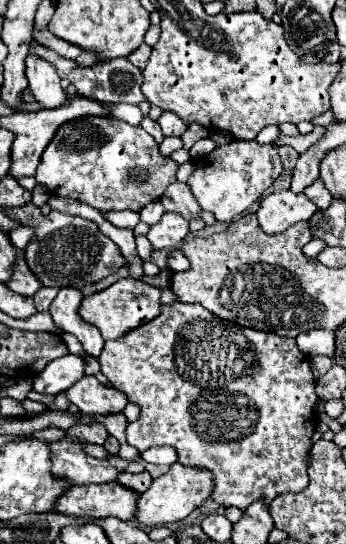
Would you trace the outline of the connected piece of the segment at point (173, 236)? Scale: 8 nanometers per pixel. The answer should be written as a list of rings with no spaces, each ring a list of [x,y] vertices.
[[[164,212],[160,222],[150,228],[148,240],[158,250],[158,248],[176,246],[186,234],[188,234],[186,220],[182,216],[178,216],[178,214],[174,214],[174,212]]]

